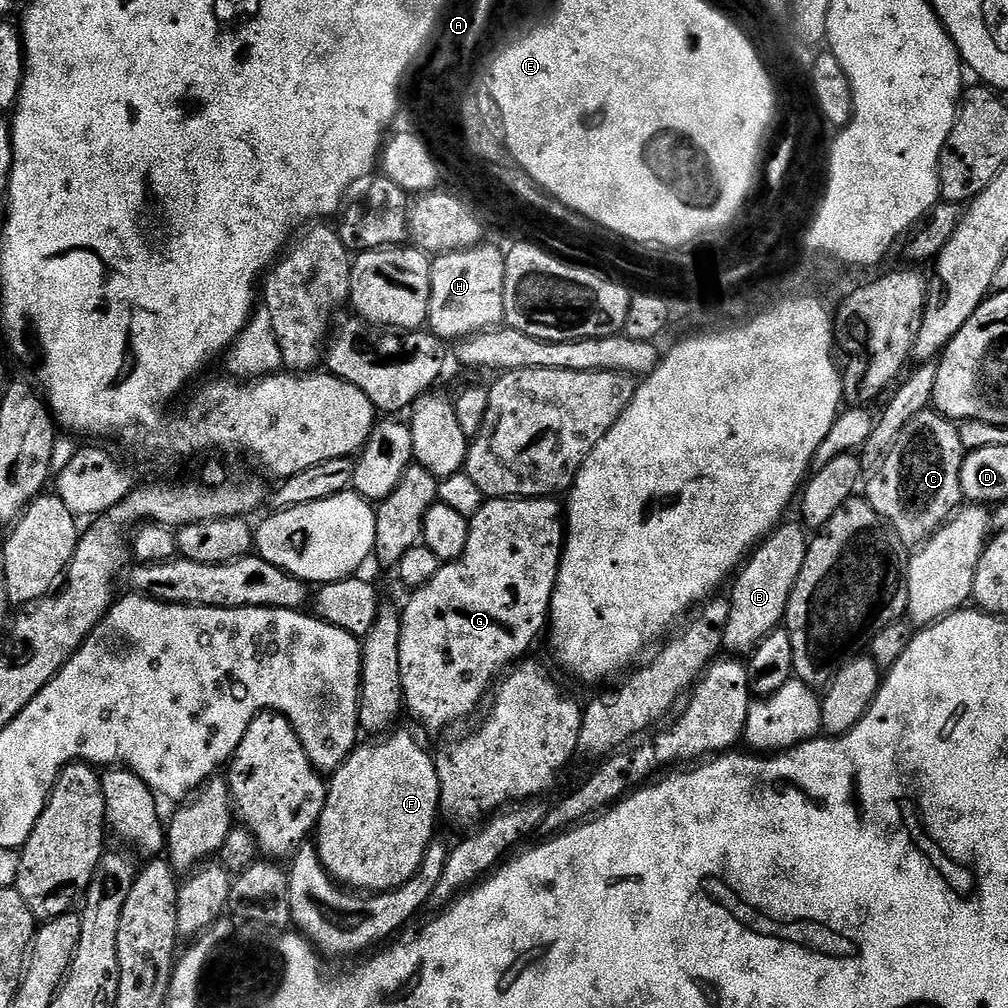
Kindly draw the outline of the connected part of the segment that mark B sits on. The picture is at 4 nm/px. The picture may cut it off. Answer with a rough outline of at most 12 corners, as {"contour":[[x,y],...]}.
{"contour":[[781,523],[731,581],[723,651],[784,624],[809,529]]}

